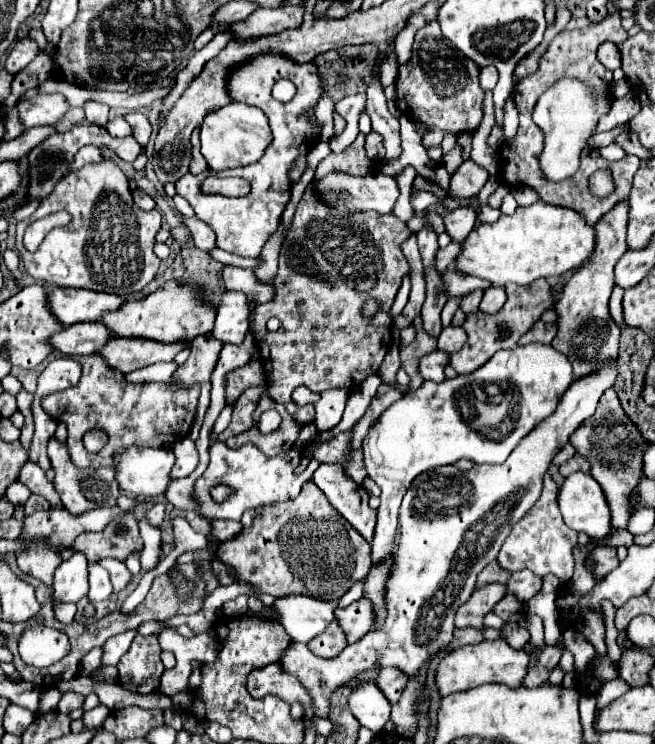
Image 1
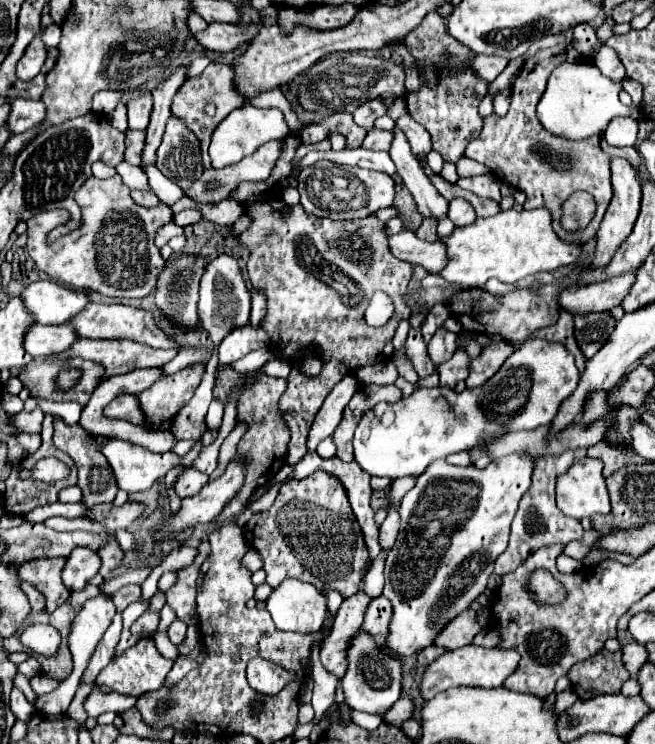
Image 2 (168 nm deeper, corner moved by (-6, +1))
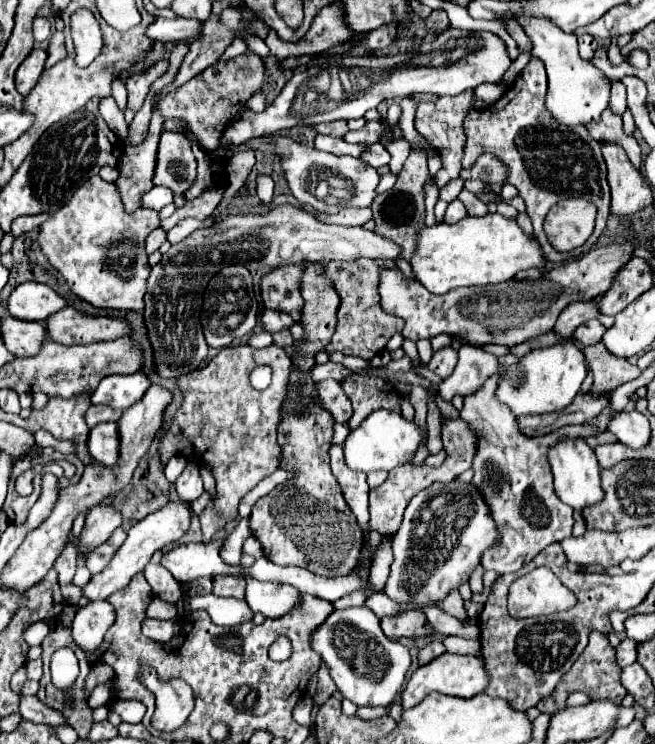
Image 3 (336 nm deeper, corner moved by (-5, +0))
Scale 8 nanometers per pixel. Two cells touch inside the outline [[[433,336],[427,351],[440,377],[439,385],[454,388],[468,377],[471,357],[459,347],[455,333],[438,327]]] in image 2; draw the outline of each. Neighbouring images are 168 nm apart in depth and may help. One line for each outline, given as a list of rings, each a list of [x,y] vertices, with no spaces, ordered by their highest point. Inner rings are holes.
[[[438,327],[433,336],[427,345],[427,351],[432,364],[439,366],[439,363],[451,359],[459,345],[457,335],[444,329],[444,327]]]
[[[458,347],[456,352],[452,354],[451,359],[439,363],[435,366],[435,371],[438,372],[439,385],[454,388],[458,382],[466,380],[469,374],[469,366],[471,357],[467,355],[461,347]]]

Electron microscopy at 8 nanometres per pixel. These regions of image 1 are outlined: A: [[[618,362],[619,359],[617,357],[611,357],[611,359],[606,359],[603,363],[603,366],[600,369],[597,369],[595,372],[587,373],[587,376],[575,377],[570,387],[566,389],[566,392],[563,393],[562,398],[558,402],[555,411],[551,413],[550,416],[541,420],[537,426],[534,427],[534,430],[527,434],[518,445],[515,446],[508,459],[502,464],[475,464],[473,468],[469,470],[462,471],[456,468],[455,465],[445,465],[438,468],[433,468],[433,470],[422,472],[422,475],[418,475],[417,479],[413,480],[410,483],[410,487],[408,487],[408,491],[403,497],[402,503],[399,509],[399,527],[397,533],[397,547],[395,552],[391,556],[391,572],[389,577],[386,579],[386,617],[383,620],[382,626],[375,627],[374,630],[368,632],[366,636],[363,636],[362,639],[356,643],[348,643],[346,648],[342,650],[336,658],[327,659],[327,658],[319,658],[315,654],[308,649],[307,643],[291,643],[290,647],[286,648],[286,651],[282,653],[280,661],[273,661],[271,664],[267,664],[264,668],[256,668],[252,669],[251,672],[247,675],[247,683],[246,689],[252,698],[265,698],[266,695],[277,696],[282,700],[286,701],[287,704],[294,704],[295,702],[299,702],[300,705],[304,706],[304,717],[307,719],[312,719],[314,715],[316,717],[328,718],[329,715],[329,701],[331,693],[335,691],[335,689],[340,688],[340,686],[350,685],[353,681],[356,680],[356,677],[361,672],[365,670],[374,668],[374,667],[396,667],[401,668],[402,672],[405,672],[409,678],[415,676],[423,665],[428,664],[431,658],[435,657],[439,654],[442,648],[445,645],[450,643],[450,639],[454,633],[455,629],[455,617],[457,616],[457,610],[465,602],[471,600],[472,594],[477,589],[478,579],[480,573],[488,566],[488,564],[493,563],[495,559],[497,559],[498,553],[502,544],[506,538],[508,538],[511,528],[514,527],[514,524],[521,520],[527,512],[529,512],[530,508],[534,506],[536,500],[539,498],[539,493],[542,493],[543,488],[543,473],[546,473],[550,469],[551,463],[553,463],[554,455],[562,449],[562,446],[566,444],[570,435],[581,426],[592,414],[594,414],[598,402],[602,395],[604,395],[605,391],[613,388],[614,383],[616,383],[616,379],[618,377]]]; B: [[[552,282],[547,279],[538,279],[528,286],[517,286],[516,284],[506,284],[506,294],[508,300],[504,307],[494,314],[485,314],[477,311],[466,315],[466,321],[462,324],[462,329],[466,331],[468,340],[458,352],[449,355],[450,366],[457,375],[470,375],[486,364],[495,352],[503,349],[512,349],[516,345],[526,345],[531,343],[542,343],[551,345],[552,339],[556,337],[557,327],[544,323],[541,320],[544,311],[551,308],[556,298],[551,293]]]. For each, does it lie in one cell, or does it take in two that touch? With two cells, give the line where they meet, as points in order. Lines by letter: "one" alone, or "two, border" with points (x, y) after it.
A: two, border (279, 661), (282, 667), (292, 673), (309, 693), (314, 714)
B: two, border (540, 319), (519, 338), (519, 344)

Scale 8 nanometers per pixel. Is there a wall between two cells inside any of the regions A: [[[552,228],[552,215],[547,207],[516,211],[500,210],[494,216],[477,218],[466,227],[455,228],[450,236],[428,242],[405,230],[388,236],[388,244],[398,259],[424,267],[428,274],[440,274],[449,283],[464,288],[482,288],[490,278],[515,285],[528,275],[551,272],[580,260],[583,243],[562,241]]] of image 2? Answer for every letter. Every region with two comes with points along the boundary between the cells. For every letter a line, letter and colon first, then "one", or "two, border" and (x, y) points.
A: two, border (440, 239), (445, 246), (448, 258), (447, 262), (439, 270), (440, 273)

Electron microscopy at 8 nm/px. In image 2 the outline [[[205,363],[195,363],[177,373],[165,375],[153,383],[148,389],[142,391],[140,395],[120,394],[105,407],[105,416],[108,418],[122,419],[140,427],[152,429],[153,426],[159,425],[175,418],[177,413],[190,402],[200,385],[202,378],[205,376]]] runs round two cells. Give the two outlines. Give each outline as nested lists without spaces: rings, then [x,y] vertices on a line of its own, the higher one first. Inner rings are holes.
[[[195,363],[177,373],[165,375],[137,395],[147,421],[146,427],[152,429],[175,418],[194,396],[205,371],[205,363]]]
[[[120,394],[105,407],[105,416],[122,419],[140,427],[146,427],[147,421],[141,410],[138,396]]]

